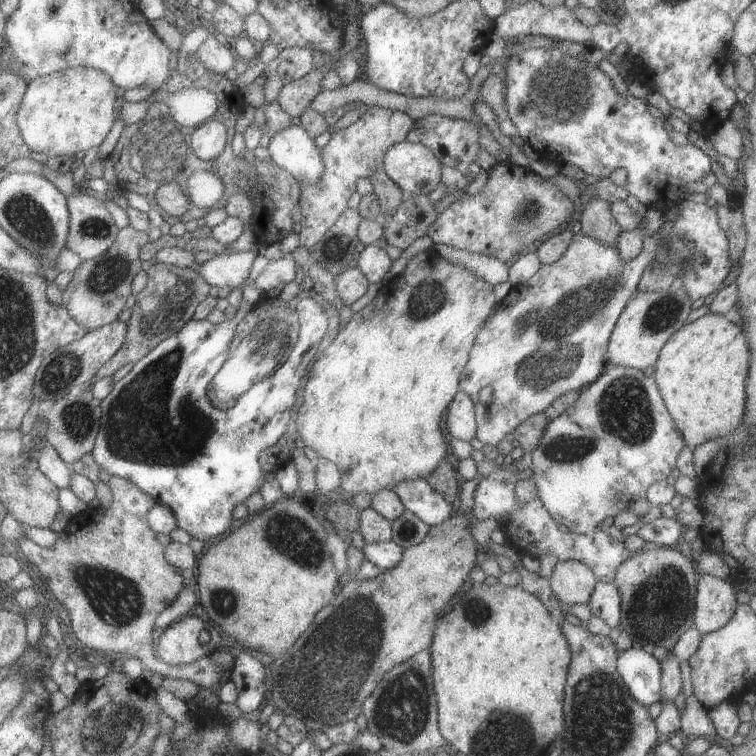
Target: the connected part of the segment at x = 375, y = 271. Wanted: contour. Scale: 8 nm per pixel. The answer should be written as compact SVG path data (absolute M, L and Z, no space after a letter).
M380 243L361 248L356 259L358 268L369 283L383 282L393 262L386 253L384 244Z

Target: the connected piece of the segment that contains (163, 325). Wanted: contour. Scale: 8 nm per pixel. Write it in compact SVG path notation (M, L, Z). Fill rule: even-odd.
M156 262L148 270L148 284L136 295L136 305L129 319L129 337L126 346L100 372L97 380L112 377L124 366L144 360L158 346L174 334L182 332L186 325L195 319L198 308L210 296L214 287L202 276L201 272L190 267L181 267Z

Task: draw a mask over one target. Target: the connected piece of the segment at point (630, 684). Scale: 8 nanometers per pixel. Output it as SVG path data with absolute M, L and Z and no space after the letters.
M632 646L628 650L618 651L616 670L634 700L647 707L661 700L662 669L650 649Z

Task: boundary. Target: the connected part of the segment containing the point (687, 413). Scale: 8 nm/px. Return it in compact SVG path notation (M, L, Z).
M706 313L668 338L654 364L654 377L686 445L694 449L703 442L732 434L742 425L750 359L743 328L720 313Z

